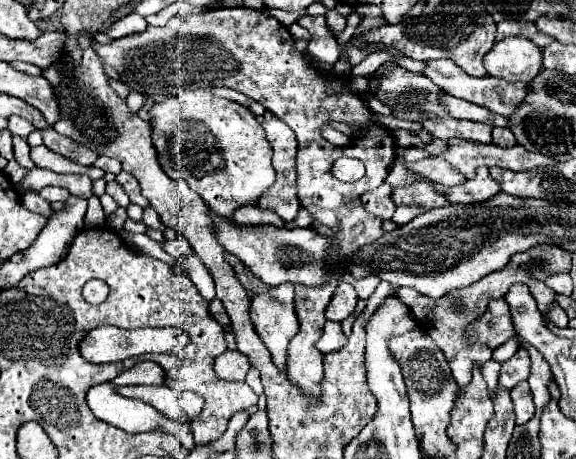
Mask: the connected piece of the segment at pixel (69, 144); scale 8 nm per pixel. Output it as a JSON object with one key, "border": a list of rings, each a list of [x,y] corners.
{"border":[[[46,128],[46,130],[40,130],[40,132],[42,132],[46,148],[50,148],[56,154],[62,154],[64,158],[70,158],[72,162],[92,166],[96,162],[96,158],[98,158],[98,154],[94,150],[86,148],[84,144],[74,142],[72,138],[66,138],[66,136],[58,134],[54,128]]]}

